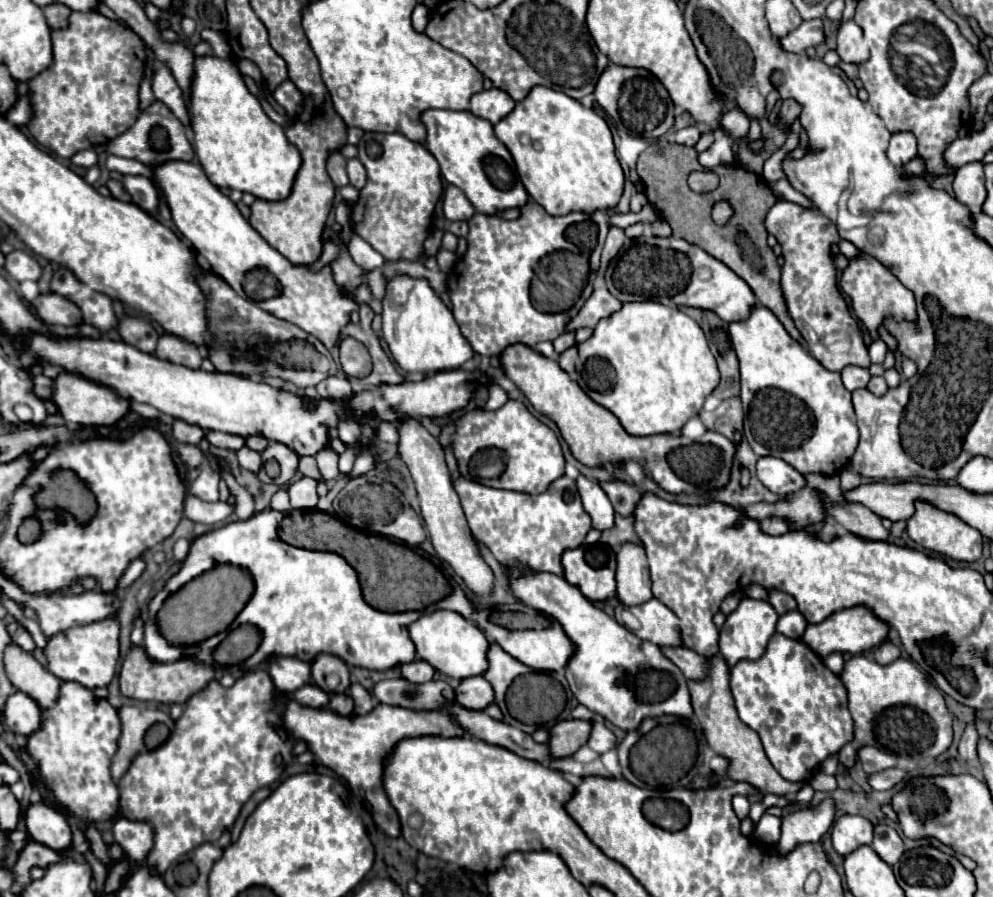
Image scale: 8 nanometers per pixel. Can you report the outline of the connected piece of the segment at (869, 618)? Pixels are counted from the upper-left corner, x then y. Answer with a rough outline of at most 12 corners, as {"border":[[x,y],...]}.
{"border":[[868,608],[834,612],[808,624],[802,642],[820,658],[860,654],[888,626]]}

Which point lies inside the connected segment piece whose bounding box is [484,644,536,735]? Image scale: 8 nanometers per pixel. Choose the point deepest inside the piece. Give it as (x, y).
(503, 669)

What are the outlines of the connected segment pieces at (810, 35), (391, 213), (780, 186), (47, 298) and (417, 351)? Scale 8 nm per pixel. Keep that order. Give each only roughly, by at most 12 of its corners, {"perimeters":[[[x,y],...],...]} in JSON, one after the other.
{"perimeters":[[[822,20],[802,22],[780,38],[786,52],[806,50],[824,40]],[[364,132],[352,230],[388,262],[418,262],[442,196],[436,158]],[[786,178],[768,184],[782,200],[796,202],[806,210],[814,208],[812,200],[796,192]],[[58,294],[30,304],[44,324],[78,326],[80,308]],[[426,278],[386,282],[382,336],[402,370],[472,358]]]}

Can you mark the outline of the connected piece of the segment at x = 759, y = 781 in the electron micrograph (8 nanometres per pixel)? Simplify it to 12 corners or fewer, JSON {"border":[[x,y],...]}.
{"border":[[720,656],[708,676],[688,680],[694,716],[726,778],[784,796],[802,784],[784,780],[758,734],[738,718]]}

